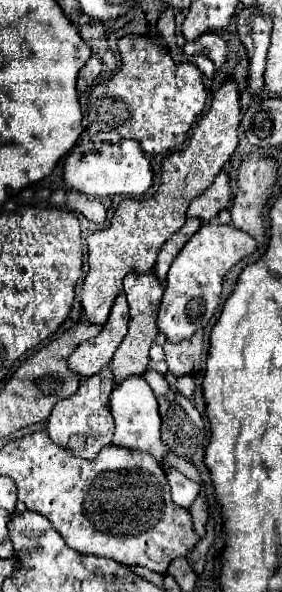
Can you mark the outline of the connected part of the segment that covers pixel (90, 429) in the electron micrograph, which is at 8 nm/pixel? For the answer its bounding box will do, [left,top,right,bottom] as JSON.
[46,374,114,460]

